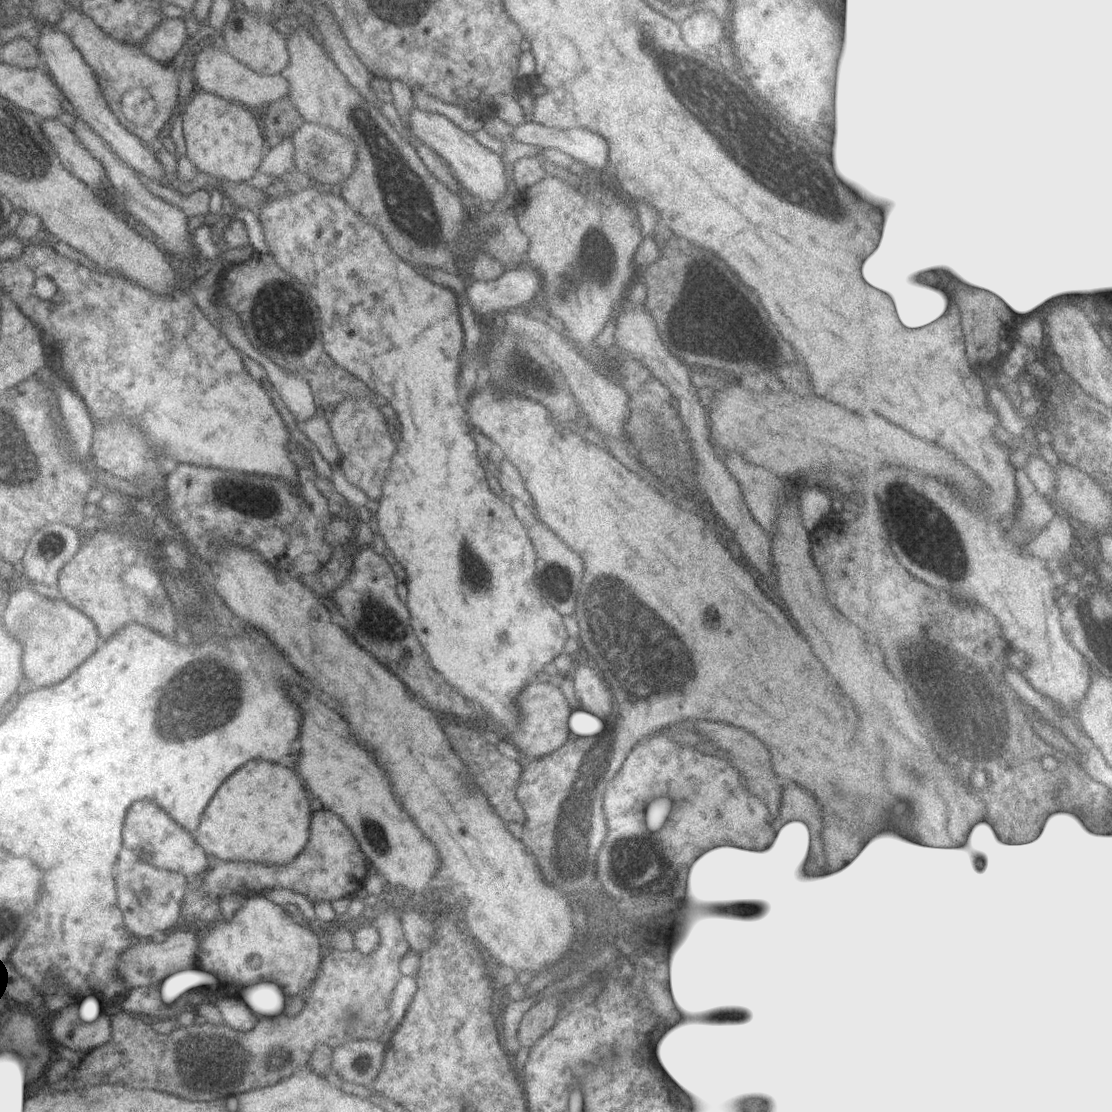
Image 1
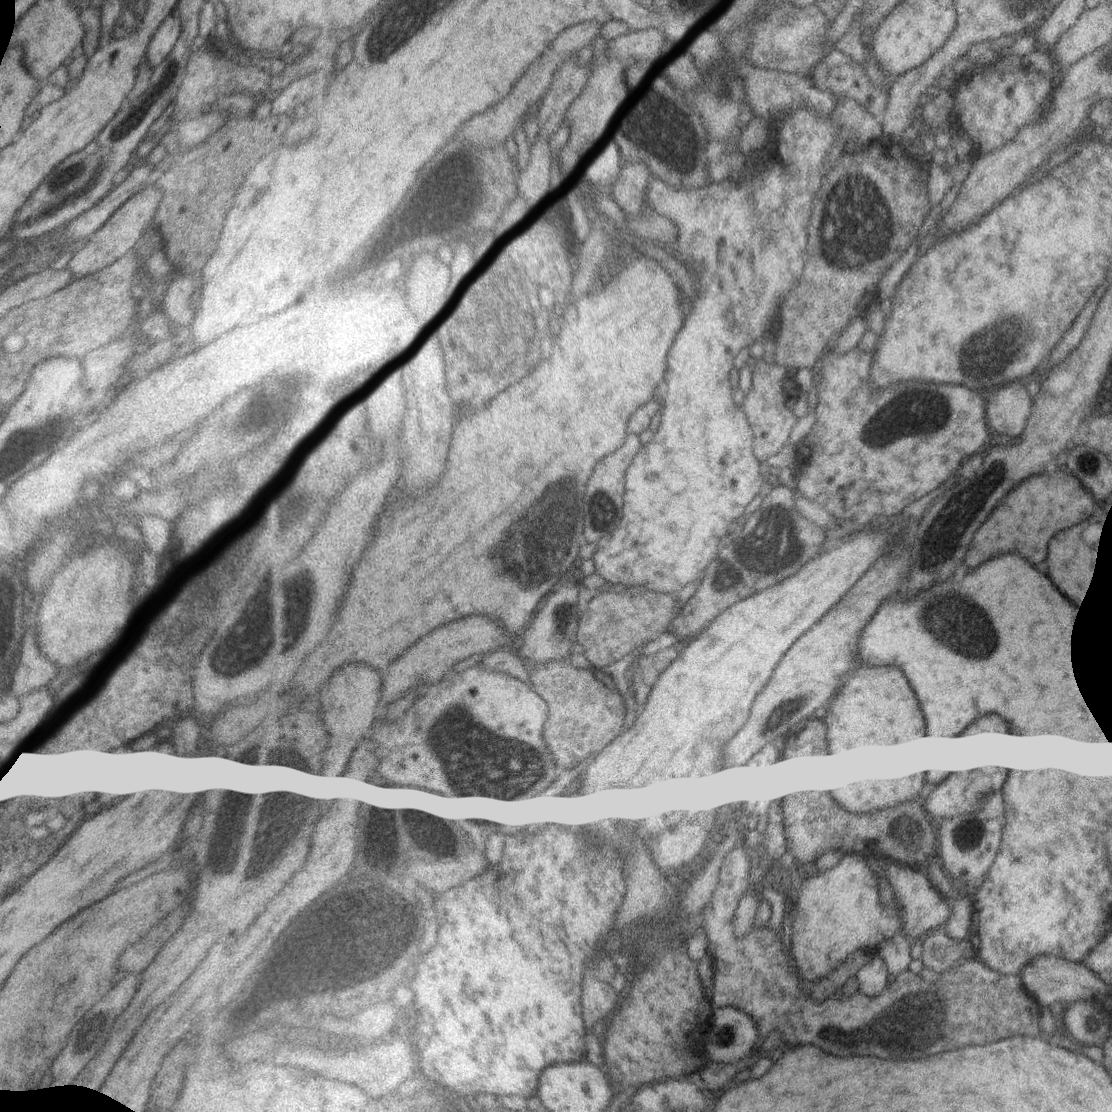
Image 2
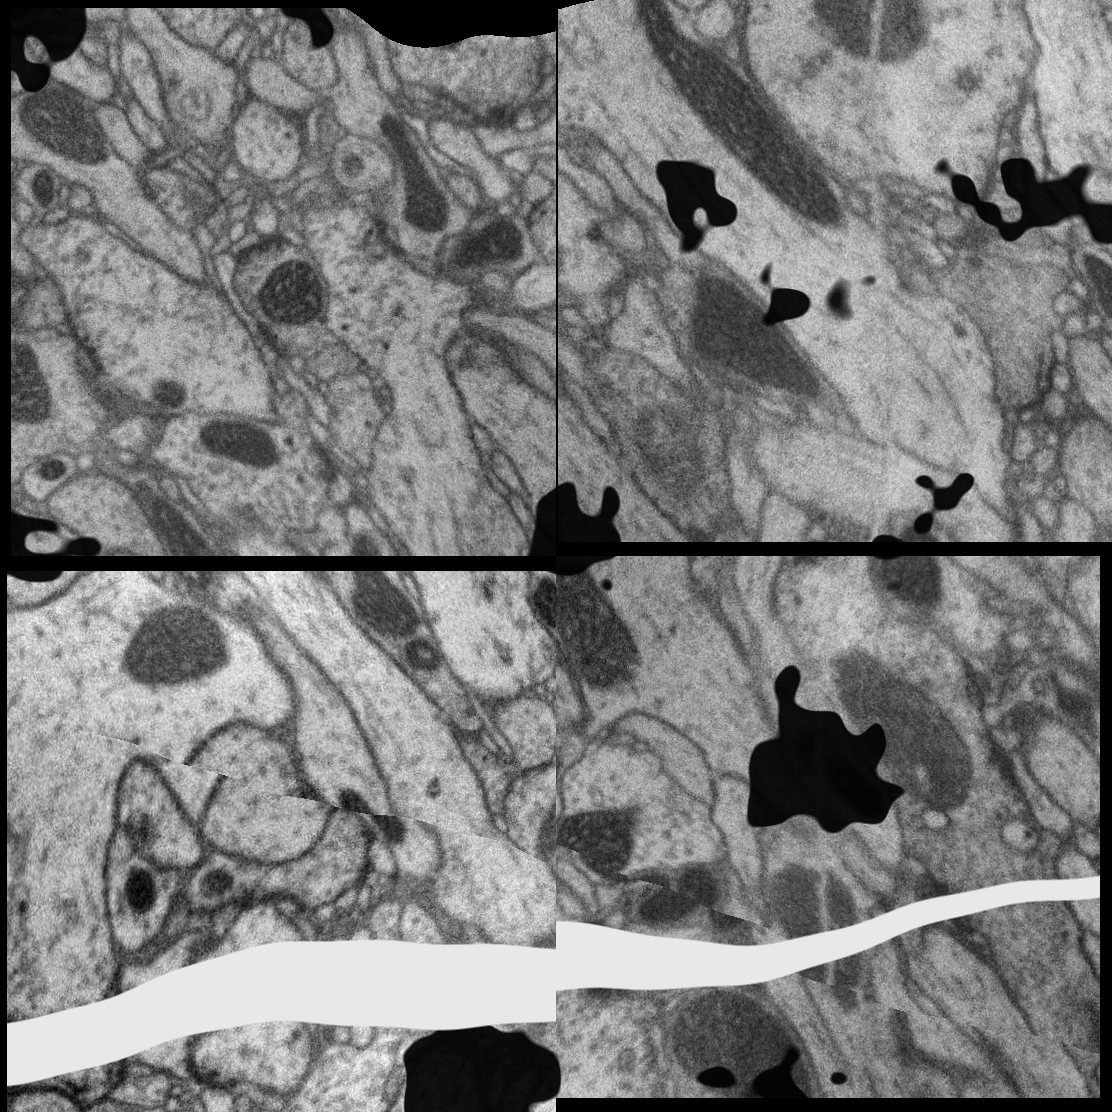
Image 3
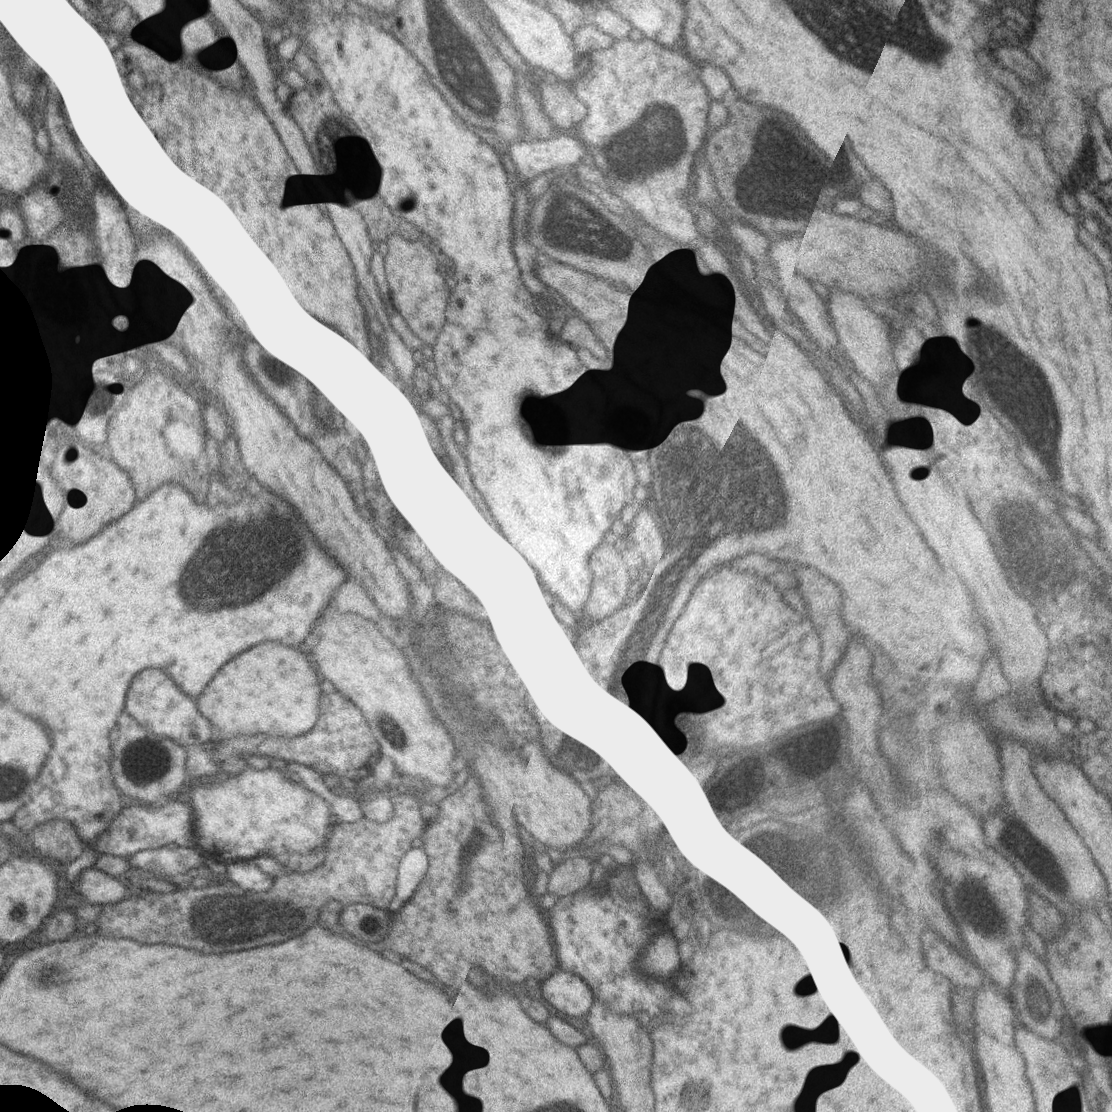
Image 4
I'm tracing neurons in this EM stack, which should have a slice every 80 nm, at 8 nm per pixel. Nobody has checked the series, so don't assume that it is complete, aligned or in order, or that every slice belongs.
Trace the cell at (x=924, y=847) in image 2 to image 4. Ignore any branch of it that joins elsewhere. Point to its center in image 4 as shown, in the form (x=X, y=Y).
(x=343, y=746)

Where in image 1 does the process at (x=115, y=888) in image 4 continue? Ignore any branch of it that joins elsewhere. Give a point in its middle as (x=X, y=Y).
(x=75, y=1024)

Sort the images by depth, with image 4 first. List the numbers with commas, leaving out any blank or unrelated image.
4, 1, 3, 2

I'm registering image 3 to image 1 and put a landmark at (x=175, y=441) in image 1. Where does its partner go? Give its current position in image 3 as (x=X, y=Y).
(x=180, y=392)

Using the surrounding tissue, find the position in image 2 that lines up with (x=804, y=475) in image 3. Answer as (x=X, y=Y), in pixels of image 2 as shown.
(x=401, y=325)

